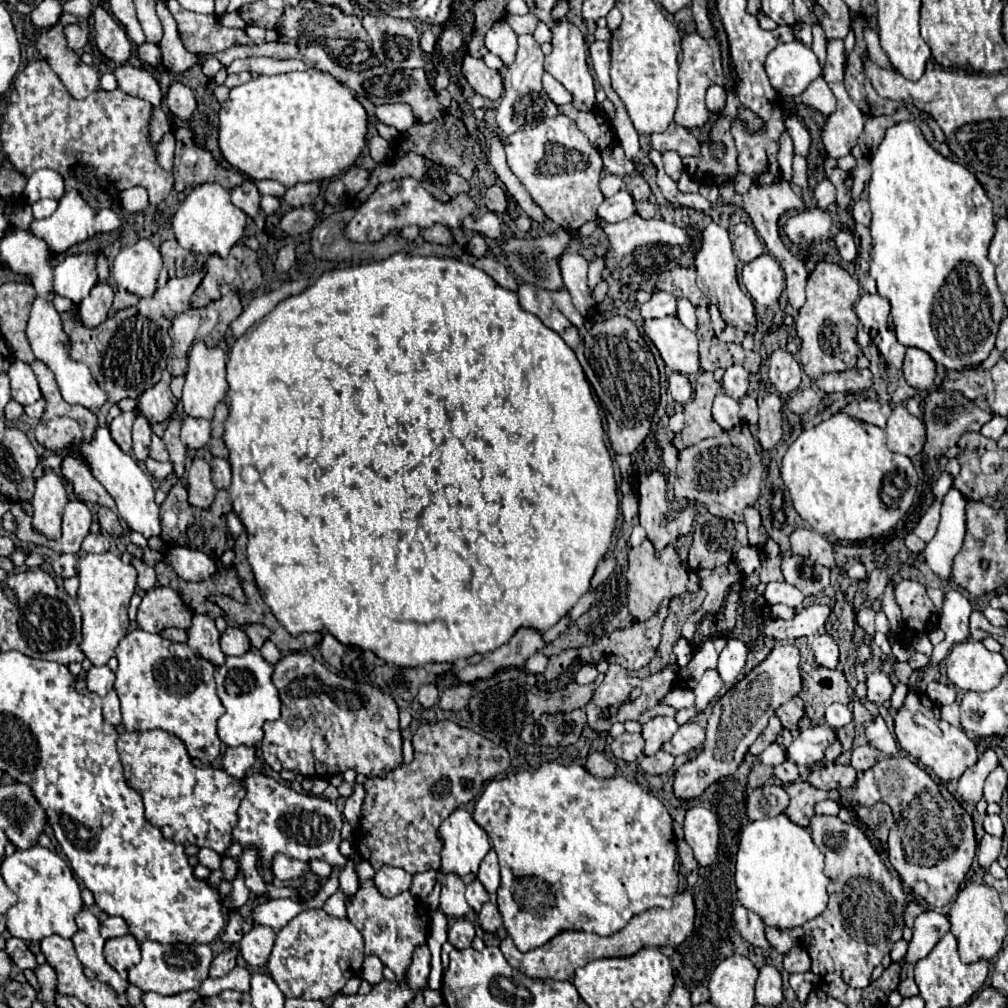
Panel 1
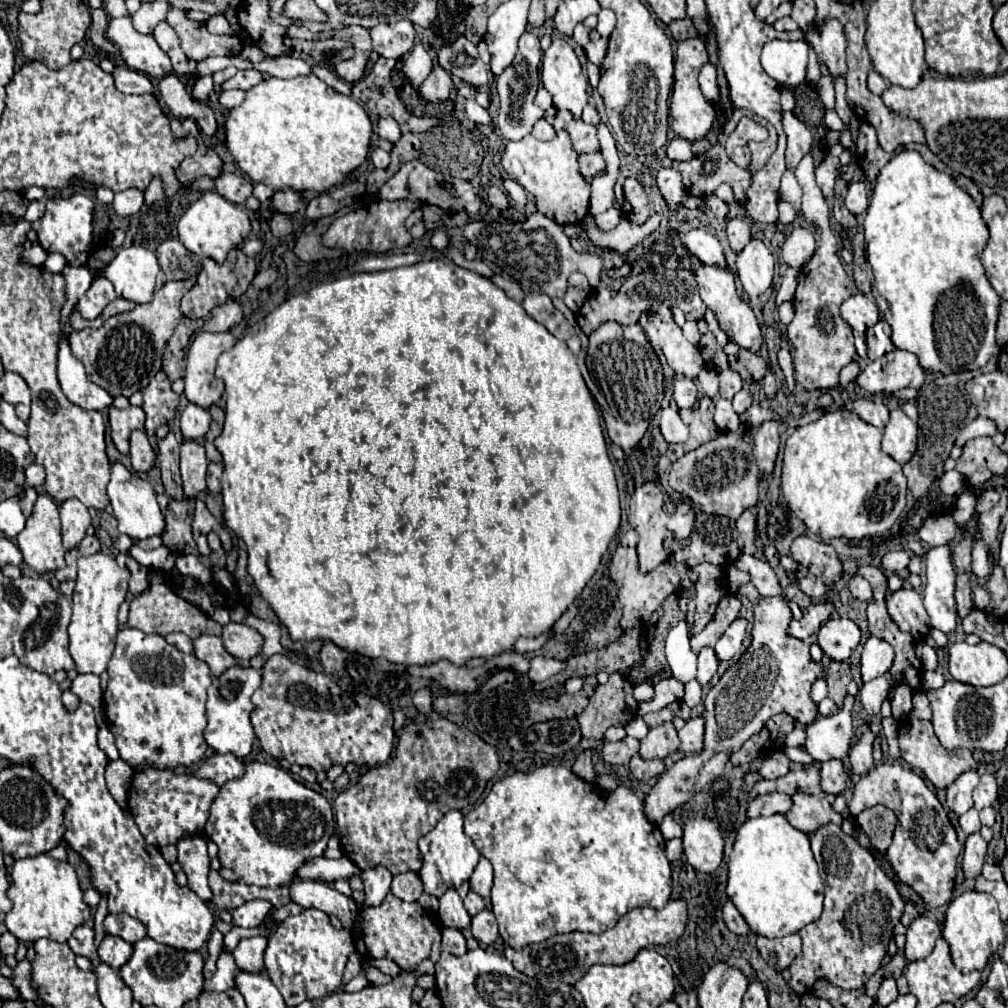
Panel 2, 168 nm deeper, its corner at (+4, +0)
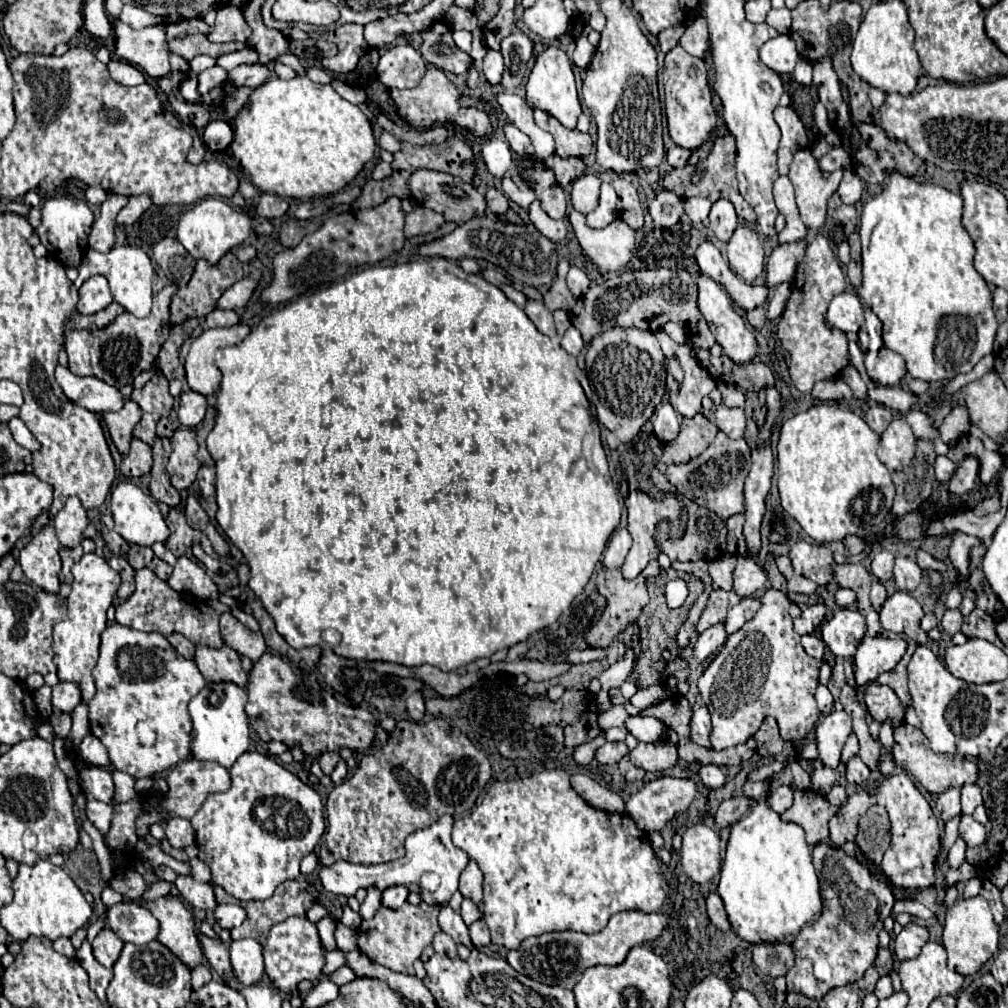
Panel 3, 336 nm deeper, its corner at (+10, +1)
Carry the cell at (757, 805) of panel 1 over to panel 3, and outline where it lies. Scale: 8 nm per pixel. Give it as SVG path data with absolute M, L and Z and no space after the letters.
M788 784L776 788L776 790L770 792L770 796L768 796L768 806L770 806L774 812L782 814L784 810L788 810L788 808L792 806L792 792L794 792L794 790L792 790L792 786L788 786Z

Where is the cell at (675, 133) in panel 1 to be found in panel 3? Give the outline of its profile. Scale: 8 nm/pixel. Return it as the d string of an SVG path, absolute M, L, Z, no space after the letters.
M672 146L670 150L668 150L668 154L666 154L666 158L668 158L668 164L670 166L674 166L674 168L680 168L680 166L684 166L686 162L688 162L688 158L690 158L690 150L686 150L686 148L682 148L682 146Z

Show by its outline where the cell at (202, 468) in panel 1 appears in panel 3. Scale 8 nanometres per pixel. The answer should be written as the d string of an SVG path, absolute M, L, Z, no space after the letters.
M178 428L170 440L172 454L166 470L170 474L172 486L176 490L186 490L196 480L196 472L200 468L200 462L196 458L198 452L196 432L192 428Z

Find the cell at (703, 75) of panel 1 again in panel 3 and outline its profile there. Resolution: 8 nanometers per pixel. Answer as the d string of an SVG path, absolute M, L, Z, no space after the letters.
M680 44L665 56L664 67L665 113L668 130L674 144L694 150L698 148L716 126L716 112L712 106L712 92L706 78L706 66L702 60L688 54Z

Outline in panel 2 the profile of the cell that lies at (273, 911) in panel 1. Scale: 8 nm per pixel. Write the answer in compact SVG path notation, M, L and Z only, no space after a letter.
M248 901L232 911L232 925L258 927L268 913L270 913L268 901Z

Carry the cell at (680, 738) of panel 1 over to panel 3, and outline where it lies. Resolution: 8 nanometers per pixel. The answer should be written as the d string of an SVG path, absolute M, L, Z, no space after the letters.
M706 706L694 710L692 714L692 720L690 720L690 740L704 746L704 748L710 748L710 742L708 742L708 736L710 736L710 714L706 710Z

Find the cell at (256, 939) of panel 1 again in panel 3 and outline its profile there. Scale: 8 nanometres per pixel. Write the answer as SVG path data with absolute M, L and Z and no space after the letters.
M254 938L234 940L230 944L230 960L234 966L234 974L242 978L242 982L258 982L264 972L262 946Z

